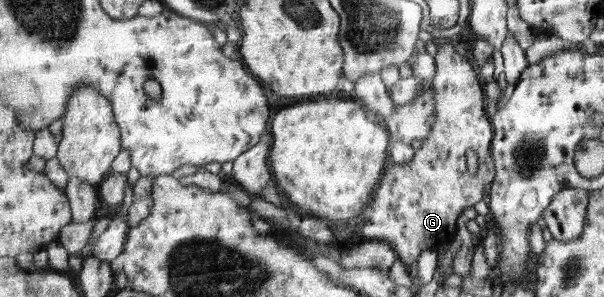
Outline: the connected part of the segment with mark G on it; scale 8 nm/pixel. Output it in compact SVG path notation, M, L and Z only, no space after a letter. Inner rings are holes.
M460 39L457 40L457 43L454 42L445 42L441 48L438 49L438 54L436 55L436 65L437 65L437 74L433 80L433 88L435 88L435 98L436 98L436 113L437 113L437 122L433 125L432 130L429 133L429 136L422 141L420 148L417 150L415 156L411 160L411 163L403 163L403 165L393 164L393 166L388 168L388 172L385 173L385 176L382 176L380 185L374 192L374 200L370 202L368 217L365 219L364 226L361 230L361 238L365 242L367 241L379 241L384 243L389 243L393 250L396 250L399 258L406 264L409 265L411 262L419 260L421 253L424 253L425 250L436 251L439 248L448 246L453 240L455 240L455 234L457 234L457 220L461 218L461 214L465 212L466 208L471 208L475 206L477 202L481 202L485 198L486 192L491 192L492 182L496 177L496 166L492 158L492 140L496 136L494 131L494 126L490 116L487 116L485 112L485 103L486 95L484 91L483 83L480 81L480 75L477 72L476 66L473 66L473 62L469 62L469 55L461 50L460 48ZM467 150L474 151L477 155L477 172L475 175L469 174L469 168L467 168Z

